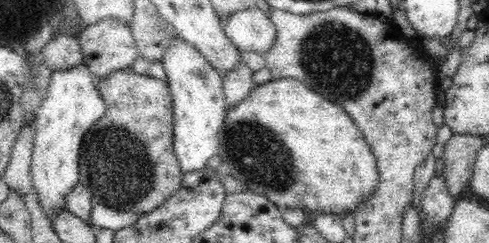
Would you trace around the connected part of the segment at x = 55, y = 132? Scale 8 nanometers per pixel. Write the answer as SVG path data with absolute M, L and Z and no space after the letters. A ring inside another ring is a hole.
M84 60L67 69L53 69L46 96L36 112L30 173L41 198L43 212L49 218L54 218L58 210L64 210L64 195L78 184L82 140L90 126L106 112L106 101L100 95L97 83Z

